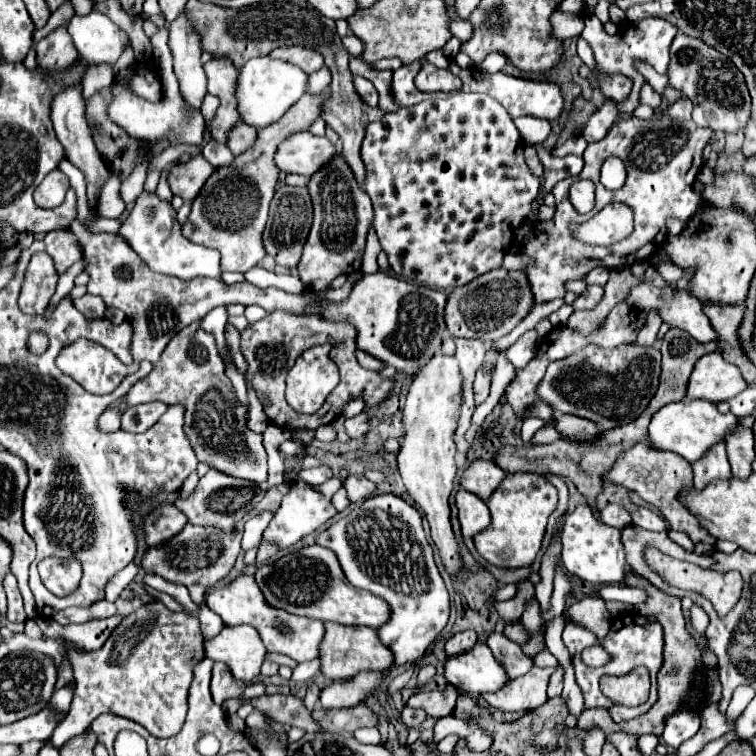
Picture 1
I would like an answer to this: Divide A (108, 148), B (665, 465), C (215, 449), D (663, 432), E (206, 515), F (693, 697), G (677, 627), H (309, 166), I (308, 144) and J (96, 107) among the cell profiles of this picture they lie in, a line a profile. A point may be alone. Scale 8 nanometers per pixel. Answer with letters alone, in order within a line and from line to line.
A J
B
C
D
E
F G
H I

